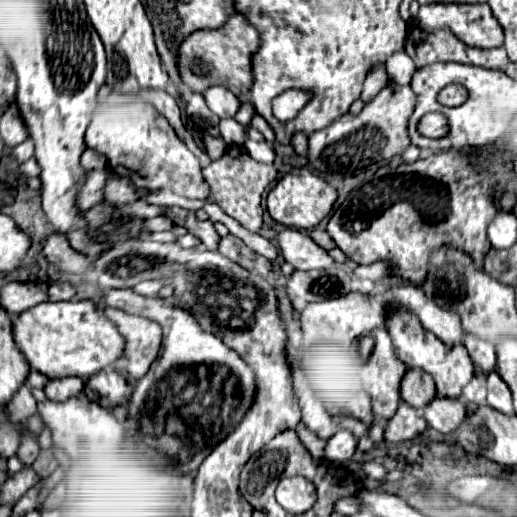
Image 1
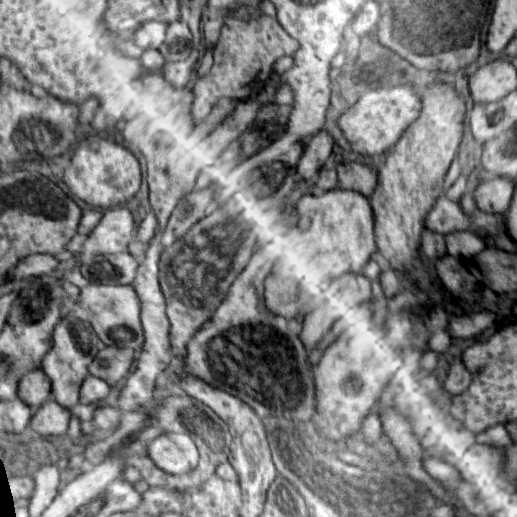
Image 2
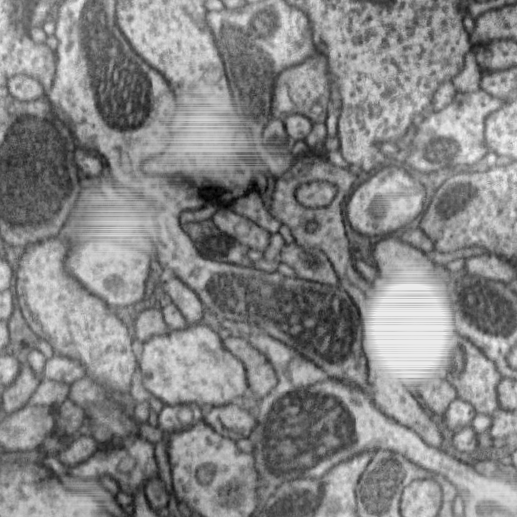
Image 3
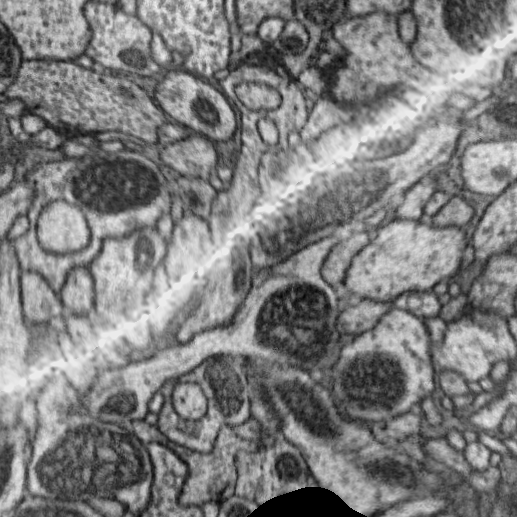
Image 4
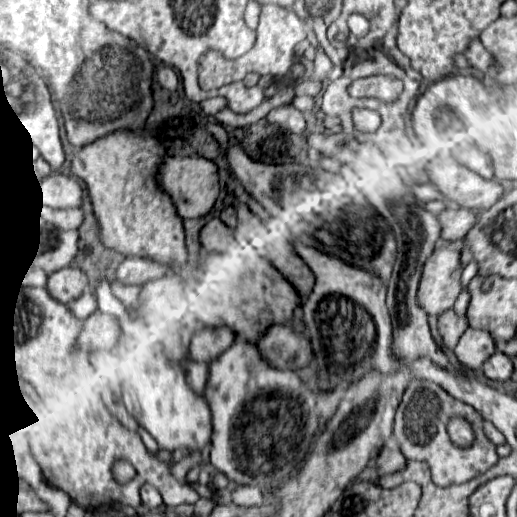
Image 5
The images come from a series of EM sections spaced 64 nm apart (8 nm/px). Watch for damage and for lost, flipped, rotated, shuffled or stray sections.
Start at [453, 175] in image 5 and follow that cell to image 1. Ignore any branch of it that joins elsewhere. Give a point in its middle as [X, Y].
[300, 253]

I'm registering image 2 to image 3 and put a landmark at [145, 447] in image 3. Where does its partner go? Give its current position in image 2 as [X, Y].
[391, 319]

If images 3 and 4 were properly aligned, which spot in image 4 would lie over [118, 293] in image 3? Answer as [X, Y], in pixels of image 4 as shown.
[498, 182]

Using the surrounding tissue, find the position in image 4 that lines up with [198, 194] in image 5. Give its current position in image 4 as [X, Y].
[477, 174]

